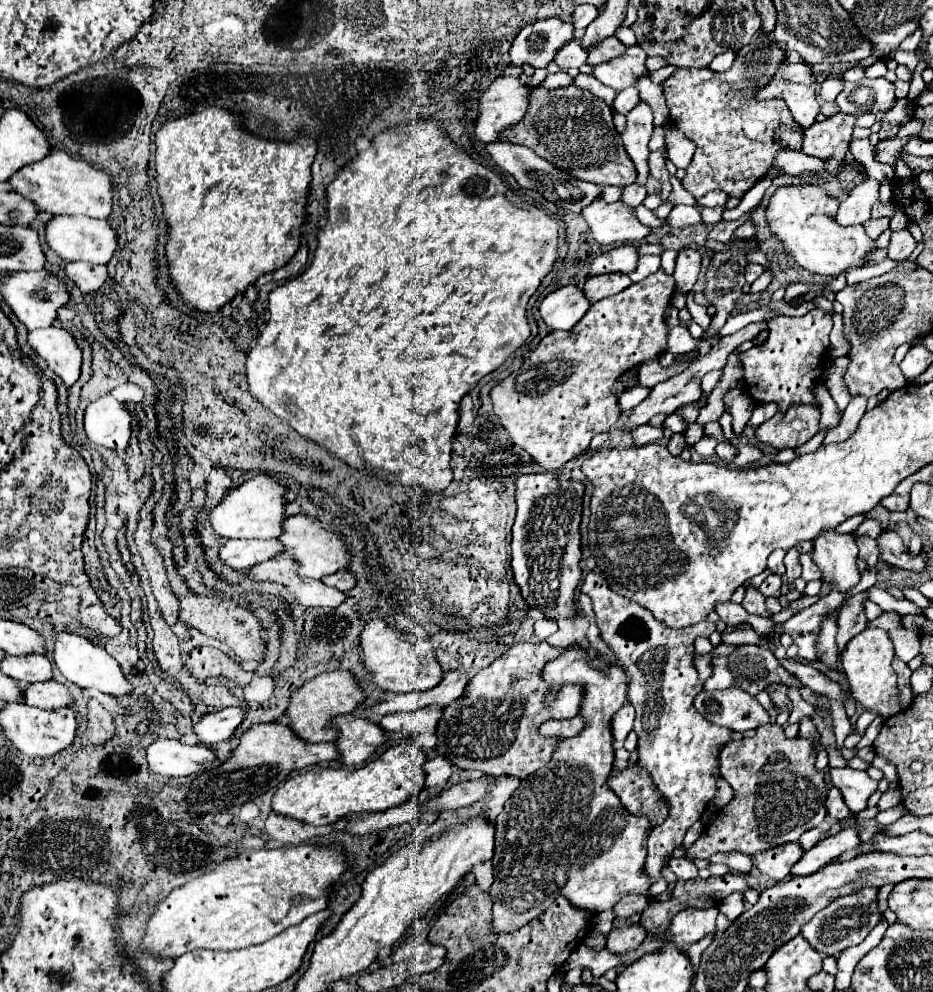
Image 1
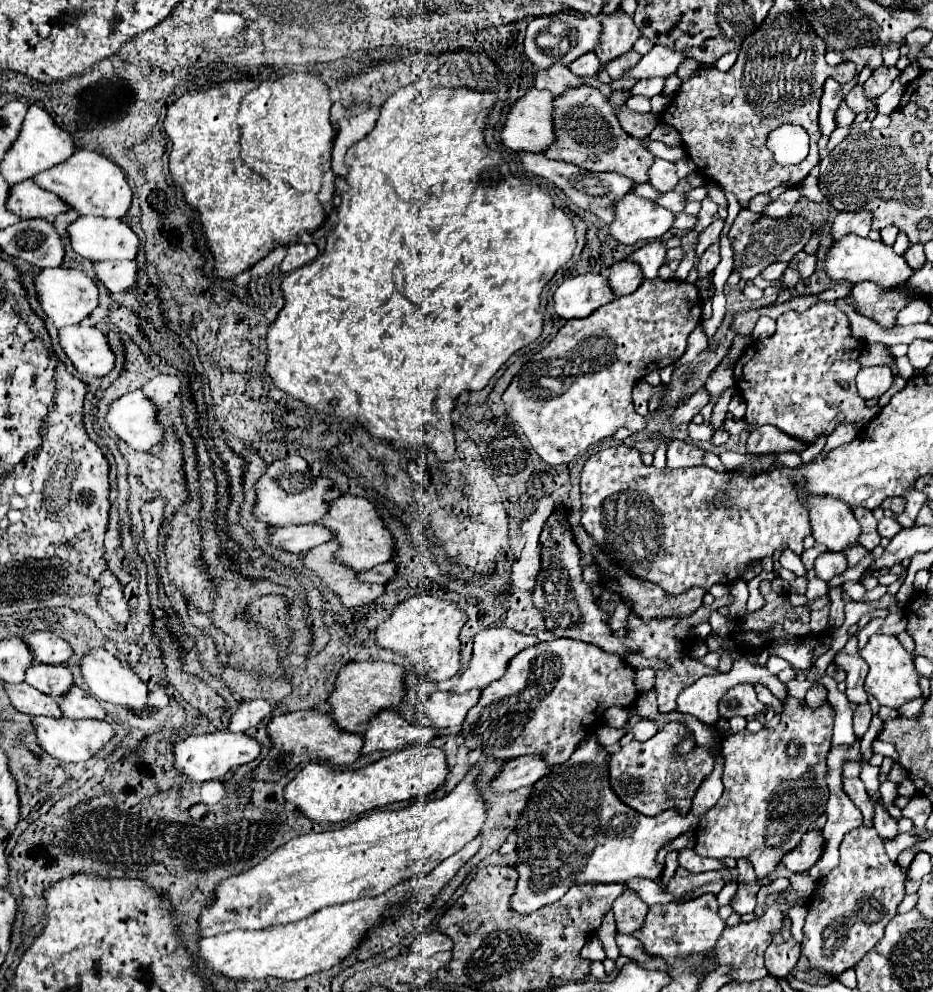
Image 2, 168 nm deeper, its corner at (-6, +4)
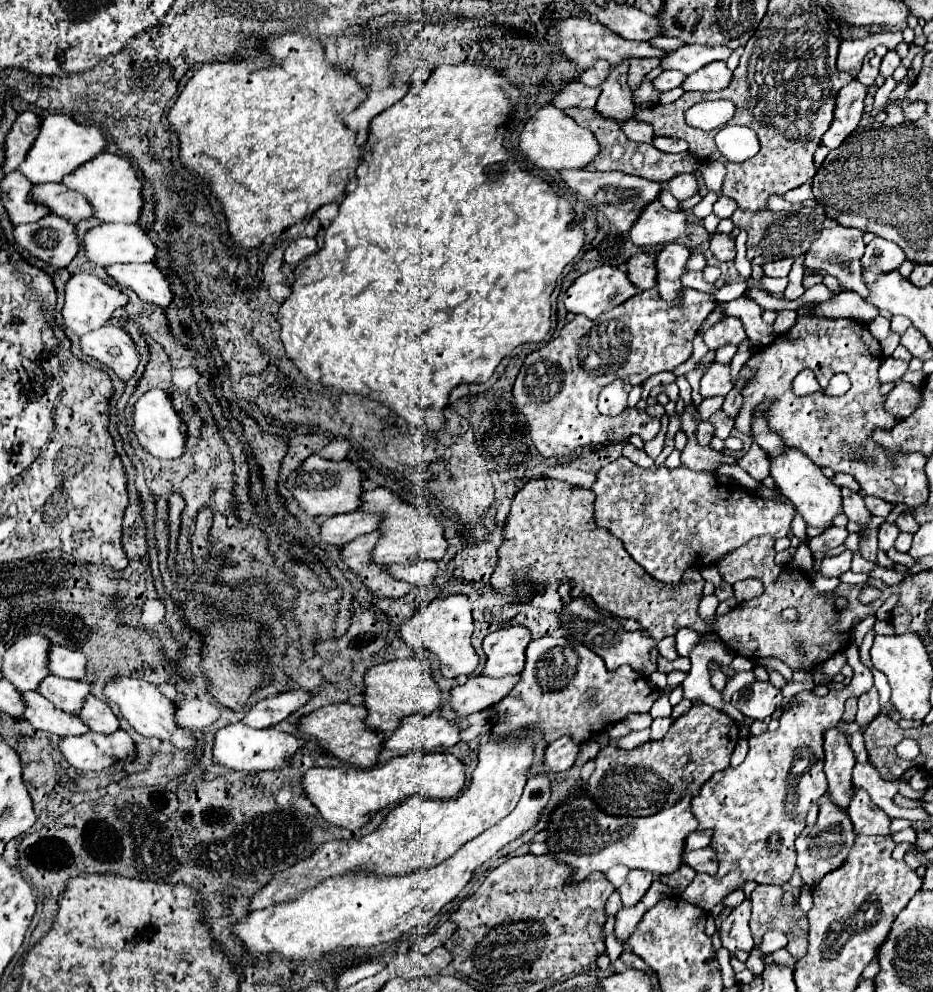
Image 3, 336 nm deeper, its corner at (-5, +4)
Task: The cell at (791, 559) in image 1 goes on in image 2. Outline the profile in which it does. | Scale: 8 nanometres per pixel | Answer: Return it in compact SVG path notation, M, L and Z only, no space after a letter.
M814 544L810 550L804 550L804 554L802 554L802 562L804 562L804 566L806 566L806 568L812 568L816 556L822 554L822 552L826 552L826 550L828 550L828 548L826 548L826 546L820 546L820 544Z

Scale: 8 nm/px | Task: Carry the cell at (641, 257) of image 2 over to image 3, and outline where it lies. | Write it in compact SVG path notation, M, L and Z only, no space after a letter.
M667 244L663 250L655 256L655 268L657 268L657 288L663 298L675 300L677 292L683 288L679 282L679 276L685 270L685 262L689 258L689 248L681 244Z

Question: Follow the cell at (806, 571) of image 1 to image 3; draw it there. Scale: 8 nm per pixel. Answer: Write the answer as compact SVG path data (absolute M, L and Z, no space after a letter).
M845 550L845 552L839 554L839 556L825 558L825 560L821 562L819 572L821 572L823 576L827 576L827 578L831 578L831 576L839 578L843 572L847 572L847 570L851 568L851 558L853 558L853 554L851 554L849 550Z

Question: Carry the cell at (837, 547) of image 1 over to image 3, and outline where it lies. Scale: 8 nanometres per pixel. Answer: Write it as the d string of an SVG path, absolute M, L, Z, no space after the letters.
M765 404L761 406L755 422L753 422L753 440L771 454L771 476L777 484L777 488L781 490L783 496L787 496L797 512L803 516L803 520L807 522L807 526L813 526L813 528L819 528L823 532L827 532L831 526L833 526L833 518L837 514L843 512L843 502L841 502L841 490L839 486L835 486L829 478L825 478L821 474L821 468L815 466L803 452L795 450L795 448L787 448L785 442L777 436L777 434L771 434L767 430L767 424L765 424L765 418L763 418L763 408Z

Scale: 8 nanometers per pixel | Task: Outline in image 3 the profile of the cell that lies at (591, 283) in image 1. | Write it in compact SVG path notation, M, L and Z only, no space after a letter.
M639 252L627 260L627 276L637 290L649 290L655 286L655 262L653 256Z

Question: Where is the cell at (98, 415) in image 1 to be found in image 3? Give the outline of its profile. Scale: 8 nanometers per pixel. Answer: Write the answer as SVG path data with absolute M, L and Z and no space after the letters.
M149 390L143 394L133 408L133 432L143 446L145 452L149 452L155 458L179 458L185 452L185 436L179 430L179 416L175 408L171 406L169 394L165 390Z

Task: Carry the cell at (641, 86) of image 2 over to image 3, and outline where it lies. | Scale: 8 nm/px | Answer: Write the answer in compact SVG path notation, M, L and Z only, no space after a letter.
M665 70L665 72L661 72L651 84L655 86L655 90L665 92L665 90L677 88L677 86L683 82L683 78L685 78L685 74L679 74L677 70Z

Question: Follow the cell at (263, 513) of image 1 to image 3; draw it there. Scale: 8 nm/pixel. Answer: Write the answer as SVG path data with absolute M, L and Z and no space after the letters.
M309 456L297 470L291 472L291 476L287 478L287 488L305 514L337 516L337 514L353 512L355 506L359 506L361 480L363 480L363 474L353 462L347 462L347 460L331 462L319 456Z

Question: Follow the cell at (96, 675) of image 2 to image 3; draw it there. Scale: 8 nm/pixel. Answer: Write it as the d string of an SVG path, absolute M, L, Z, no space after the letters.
M113 676L113 678L107 678L105 680L105 698L113 704L119 706L121 714L129 720L129 724L143 736L147 738L159 738L159 740L169 740L173 742L175 746L179 746L181 750L193 750L195 746L195 738L189 730L183 730L179 728L175 722L173 722L173 714L175 714L175 706L171 700L167 700L153 684L141 680L141 678L129 678L129 676Z

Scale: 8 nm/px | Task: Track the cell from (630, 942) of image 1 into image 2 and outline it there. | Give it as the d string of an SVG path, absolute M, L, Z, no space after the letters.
M624 890L624 894L620 894L620 898L616 898L612 904L612 910L616 916L618 932L634 934L644 924L648 906L634 890Z

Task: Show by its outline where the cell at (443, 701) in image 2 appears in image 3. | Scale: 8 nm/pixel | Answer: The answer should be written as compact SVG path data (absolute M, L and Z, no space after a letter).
M471 676L465 684L455 684L451 688L451 710L457 716L469 716L473 712L481 712L483 708L491 706L491 702L499 702L511 692L519 676L507 678L485 678L485 676Z

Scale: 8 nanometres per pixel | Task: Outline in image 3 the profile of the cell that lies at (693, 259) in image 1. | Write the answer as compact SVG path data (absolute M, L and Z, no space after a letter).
M727 234L713 236L709 242L709 250L719 262L731 262L735 258L735 242Z

